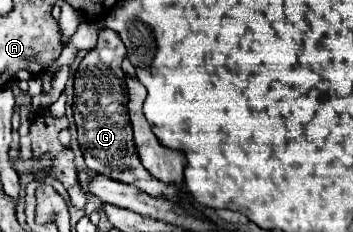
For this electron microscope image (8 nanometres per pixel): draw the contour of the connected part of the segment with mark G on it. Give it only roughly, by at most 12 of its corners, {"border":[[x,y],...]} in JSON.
{"border":[[101,31],[75,75],[73,117],[99,175],[181,201],[137,161],[123,41]]}

